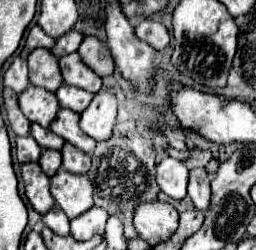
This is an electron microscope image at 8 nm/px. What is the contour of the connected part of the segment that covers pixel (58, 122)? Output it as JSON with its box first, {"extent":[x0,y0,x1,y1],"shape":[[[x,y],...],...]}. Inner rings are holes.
{"extent":[51,108,97,154],"shape":[[[61,108],[61,110],[59,110],[57,118],[51,122],[51,130],[53,130],[57,136],[61,136],[61,138],[65,138],[67,142],[71,142],[73,146],[77,146],[79,150],[87,152],[87,154],[93,152],[93,148],[95,148],[95,144],[97,144],[91,136],[87,136],[87,134],[79,128],[79,114],[73,112],[73,110],[67,110],[67,108]]]}

